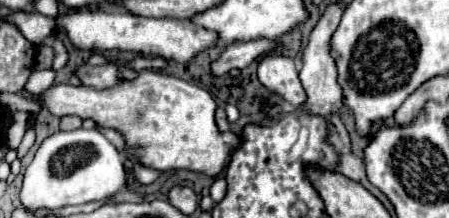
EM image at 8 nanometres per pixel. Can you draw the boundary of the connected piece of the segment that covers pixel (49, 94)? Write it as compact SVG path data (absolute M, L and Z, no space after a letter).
M141 71L137 79L109 89L53 85L37 99L57 117L79 115L81 119L93 119L99 127L117 129L135 151L135 159L149 169L189 169L219 177L239 149L239 143L243 143L241 133L219 129L215 121L217 103L207 89L157 71Z

